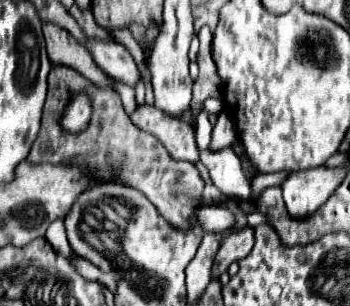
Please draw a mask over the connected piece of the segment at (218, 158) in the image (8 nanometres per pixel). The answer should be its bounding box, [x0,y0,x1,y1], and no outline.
[200,149,260,201]

